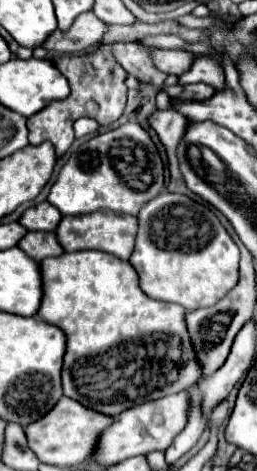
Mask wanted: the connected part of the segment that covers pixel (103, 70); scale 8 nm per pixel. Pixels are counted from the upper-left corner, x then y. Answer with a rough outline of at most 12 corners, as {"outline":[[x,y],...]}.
{"outline":[[111,52],[57,56],[69,98],[29,118],[29,142],[61,158],[87,116],[123,114],[127,72]]}

